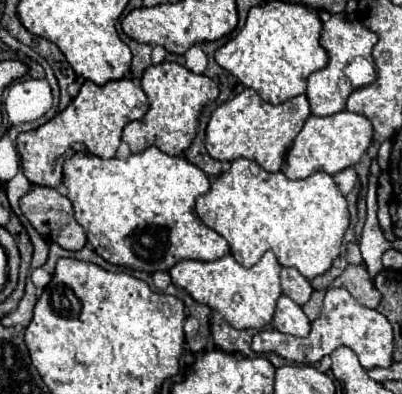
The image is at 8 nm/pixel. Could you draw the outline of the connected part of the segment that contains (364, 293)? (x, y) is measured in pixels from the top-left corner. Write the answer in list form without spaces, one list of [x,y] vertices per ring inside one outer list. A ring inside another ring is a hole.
[[[348,265],[346,271],[332,283],[334,287],[348,289],[364,307],[378,307],[382,301],[380,291],[374,287],[374,283],[368,277],[368,271],[364,265]]]

